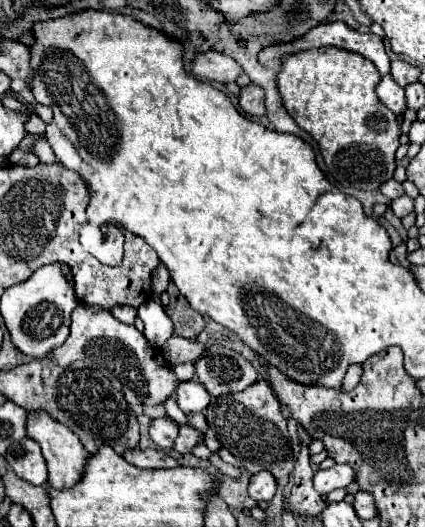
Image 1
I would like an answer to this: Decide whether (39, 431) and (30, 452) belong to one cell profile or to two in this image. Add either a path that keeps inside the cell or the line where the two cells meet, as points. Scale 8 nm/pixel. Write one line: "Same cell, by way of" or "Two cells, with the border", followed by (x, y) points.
Two cells, with the border (27, 436), (31, 437), (32, 439), (34, 439), (34, 441), (37, 441), (40, 444), (49, 471), (47, 484)

